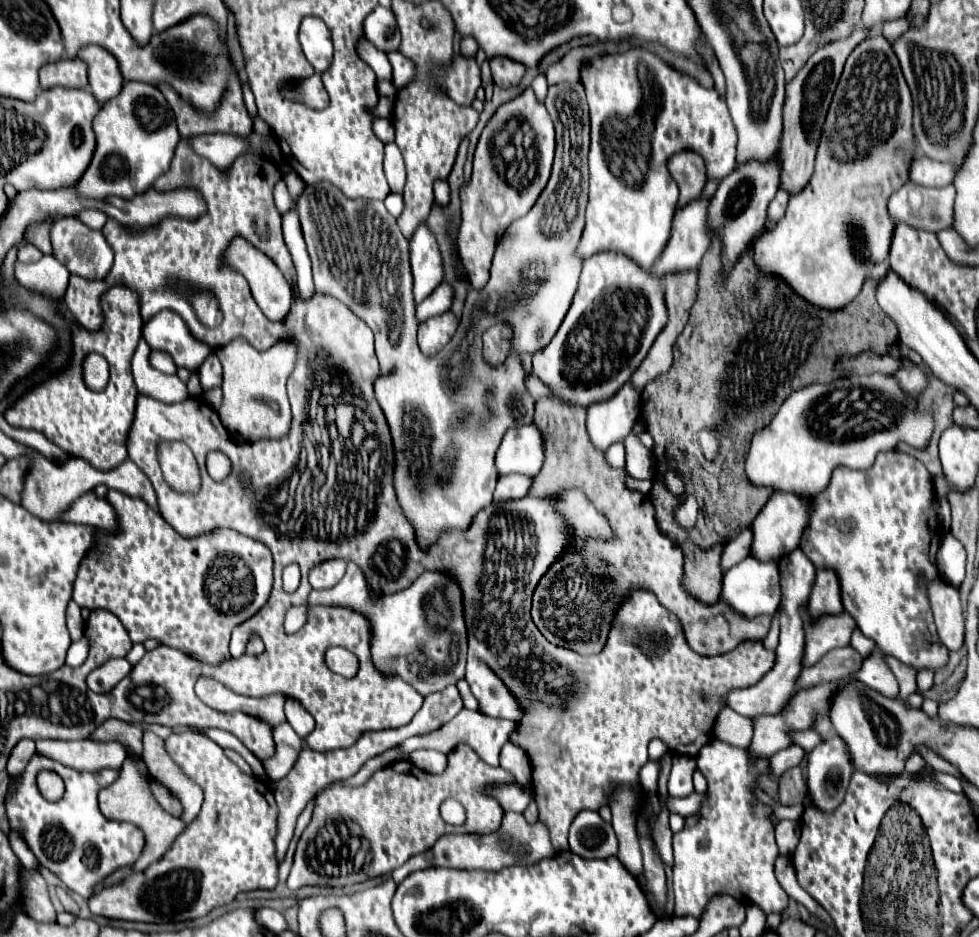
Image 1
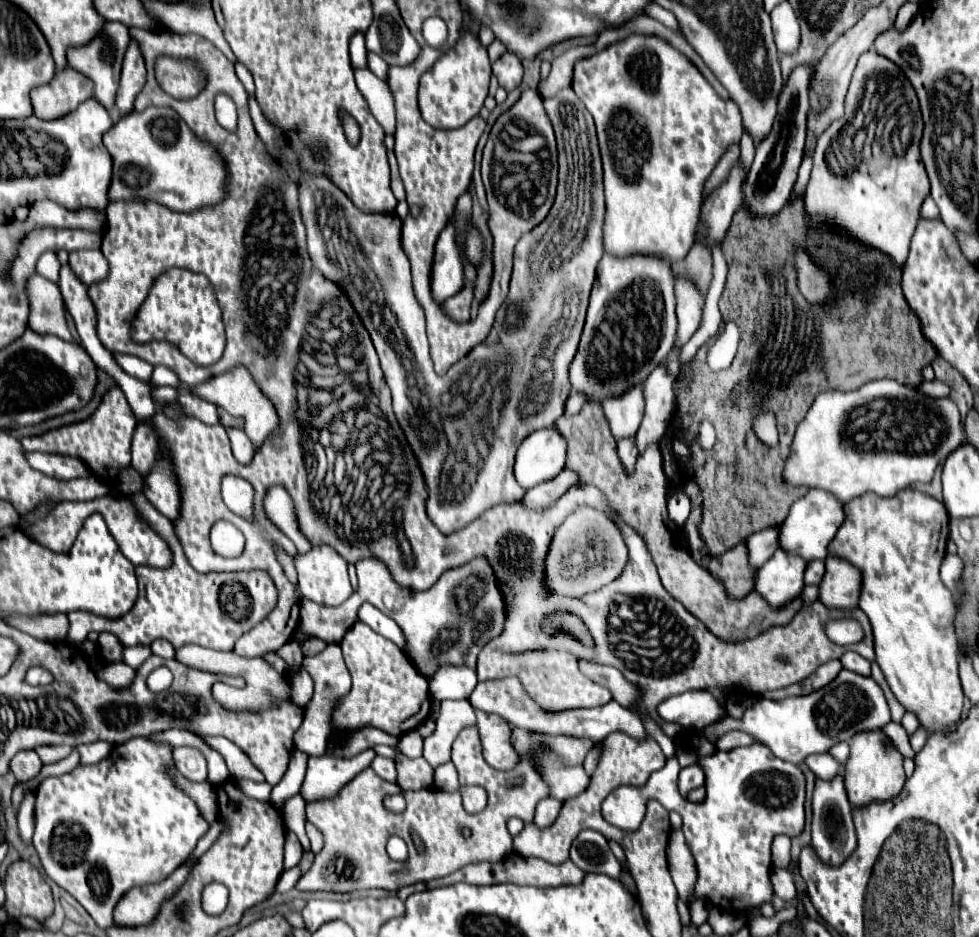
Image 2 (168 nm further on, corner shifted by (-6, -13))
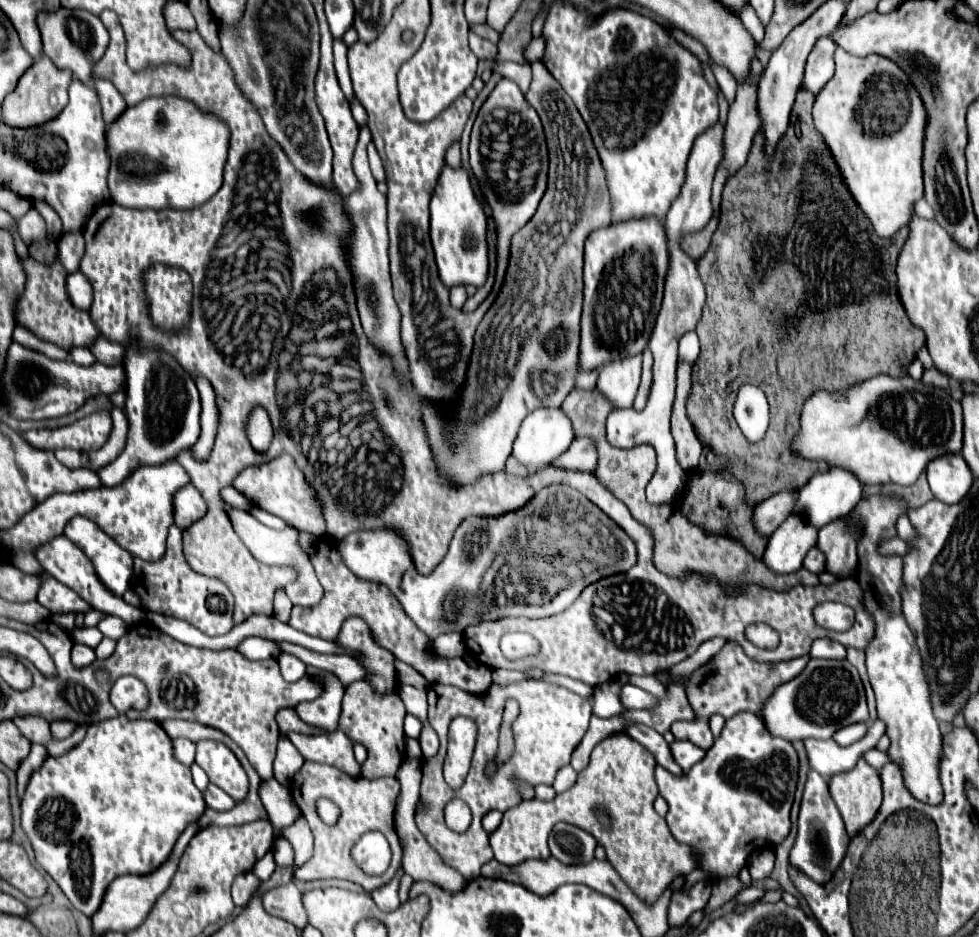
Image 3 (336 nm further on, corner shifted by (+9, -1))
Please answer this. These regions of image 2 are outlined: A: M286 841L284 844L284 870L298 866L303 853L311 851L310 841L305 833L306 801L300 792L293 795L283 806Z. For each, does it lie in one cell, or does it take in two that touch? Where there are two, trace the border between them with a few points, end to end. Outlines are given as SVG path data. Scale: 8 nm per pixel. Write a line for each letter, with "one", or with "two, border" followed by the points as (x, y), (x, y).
A: two, border (286, 830), (289, 829), (298, 838), (304, 852)

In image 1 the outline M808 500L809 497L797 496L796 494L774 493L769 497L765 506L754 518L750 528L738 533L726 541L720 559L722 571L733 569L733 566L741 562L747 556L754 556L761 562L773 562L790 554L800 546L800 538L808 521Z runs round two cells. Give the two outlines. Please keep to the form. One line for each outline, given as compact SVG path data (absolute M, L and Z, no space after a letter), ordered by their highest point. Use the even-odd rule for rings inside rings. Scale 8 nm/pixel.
M774 493L751 523L752 544L750 556L761 562L773 562L790 554L800 546L800 538L808 521L809 497L796 494Z
M750 528L738 533L726 541L723 545L723 551L720 559L720 568L722 571L733 569L733 566L741 562L747 556L750 556L750 546L752 544L752 532Z

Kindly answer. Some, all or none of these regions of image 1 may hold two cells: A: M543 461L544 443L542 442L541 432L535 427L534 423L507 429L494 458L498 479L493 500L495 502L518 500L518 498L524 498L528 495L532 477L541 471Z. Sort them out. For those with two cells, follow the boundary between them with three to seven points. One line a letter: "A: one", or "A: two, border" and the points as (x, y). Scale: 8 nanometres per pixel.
A: two, border (498, 475), (516, 473), (531, 477)

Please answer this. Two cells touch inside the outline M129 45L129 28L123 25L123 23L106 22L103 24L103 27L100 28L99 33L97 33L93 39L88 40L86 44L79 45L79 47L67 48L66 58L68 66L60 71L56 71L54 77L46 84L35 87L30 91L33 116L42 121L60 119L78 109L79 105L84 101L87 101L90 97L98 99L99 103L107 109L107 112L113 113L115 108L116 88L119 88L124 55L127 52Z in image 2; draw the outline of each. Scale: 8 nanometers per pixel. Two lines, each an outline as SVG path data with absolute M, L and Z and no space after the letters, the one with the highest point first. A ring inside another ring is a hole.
M106 22L93 39L79 47L67 48L66 51L68 67L91 79L94 84L94 98L98 99L99 103L110 113L113 113L115 108L116 88L119 88L124 55L129 45L129 28L123 23Z
M66 66L56 71L46 84L30 91L33 116L42 121L63 118L94 97L93 90L91 79Z

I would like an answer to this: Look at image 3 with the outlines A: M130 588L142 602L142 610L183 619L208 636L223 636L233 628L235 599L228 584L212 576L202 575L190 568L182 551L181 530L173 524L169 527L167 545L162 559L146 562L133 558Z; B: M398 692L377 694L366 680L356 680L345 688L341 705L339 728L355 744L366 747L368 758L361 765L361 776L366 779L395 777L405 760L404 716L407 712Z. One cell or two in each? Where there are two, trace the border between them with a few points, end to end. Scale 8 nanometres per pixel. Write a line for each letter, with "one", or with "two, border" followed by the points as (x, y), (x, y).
A: one
B: one

